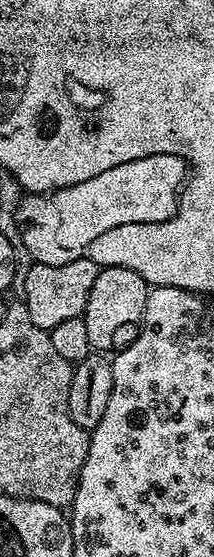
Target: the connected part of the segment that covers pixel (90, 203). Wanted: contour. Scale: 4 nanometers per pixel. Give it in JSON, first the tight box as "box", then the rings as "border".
{"box":[16,154,190,264],"border":[[[155,154],[154,156],[146,156],[138,160],[130,160],[126,164],[118,164],[118,168],[106,168],[106,172],[98,172],[98,176],[94,176],[90,180],[82,180],[82,184],[74,184],[73,186],[61,186],[53,189],[47,194],[28,194],[20,199],[20,207],[16,209],[16,226],[20,229],[20,237],[18,239],[19,245],[23,246],[25,255],[31,259],[33,263],[41,262],[42,264],[70,264],[70,260],[78,260],[85,257],[90,248],[90,244],[94,244],[94,240],[98,240],[98,236],[102,236],[102,232],[110,232],[110,228],[118,228],[122,224],[133,221],[137,217],[136,206],[132,203],[132,194],[128,191],[128,186],[160,186],[160,214],[158,214],[159,221],[168,222],[176,214],[176,209],[180,207],[182,201],[182,194],[180,189],[184,186],[184,181],[188,178],[188,170],[190,170],[190,163],[182,156],[174,156],[173,154]]]}

